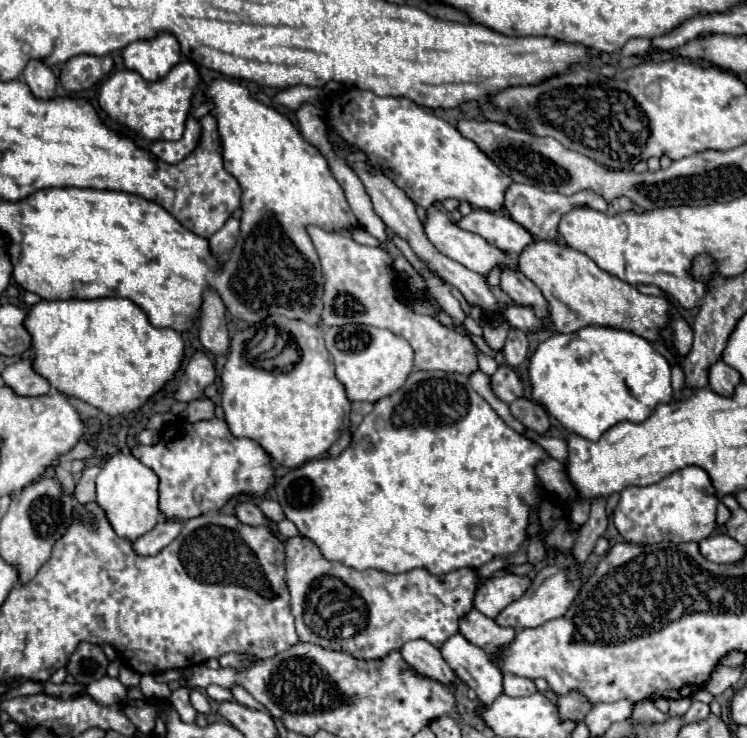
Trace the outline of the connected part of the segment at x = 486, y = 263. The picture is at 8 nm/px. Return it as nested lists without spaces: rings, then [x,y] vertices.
[[[430,206],[430,208],[428,208],[424,232],[426,232],[428,240],[430,240],[444,256],[448,256],[448,258],[460,262],[462,266],[466,266],[466,268],[472,270],[472,272],[478,272],[478,274],[486,276],[486,274],[488,274],[492,268],[496,268],[496,266],[502,268],[502,270],[504,270],[504,268],[508,268],[508,270],[518,270],[518,258],[514,258],[512,254],[508,254],[508,252],[504,252],[504,250],[500,250],[500,248],[490,246],[482,236],[458,228],[458,226],[446,216],[446,212],[438,210],[436,206]]]

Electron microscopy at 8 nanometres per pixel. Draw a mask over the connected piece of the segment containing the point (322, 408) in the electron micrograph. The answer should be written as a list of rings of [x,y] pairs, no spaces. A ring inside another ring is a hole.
[[[288,320],[288,334],[300,348],[300,360],[290,372],[270,372],[256,368],[246,360],[246,344],[256,334],[258,328],[250,326],[232,338],[222,372],[222,408],[226,422],[236,438],[252,438],[258,442],[272,464],[298,468],[312,458],[324,456],[336,438],[340,438],[344,422],[348,424],[350,400],[346,398],[344,384],[334,374],[334,360],[326,350],[324,336],[318,328],[310,328],[306,322]]]

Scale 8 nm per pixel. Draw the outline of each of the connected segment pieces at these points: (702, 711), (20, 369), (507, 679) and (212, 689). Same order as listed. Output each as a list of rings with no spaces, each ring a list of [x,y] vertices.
[[[692,702],[690,710],[684,716],[684,722],[698,722],[698,720],[706,720],[710,716],[710,706],[704,702]]]
[[[24,358],[16,364],[10,364],[2,372],[2,380],[6,386],[14,388],[14,392],[18,392],[20,396],[42,396],[42,394],[48,394],[48,390],[50,390],[48,380],[42,378],[34,370],[30,358]]]
[[[504,674],[504,694],[506,696],[530,696],[536,692],[536,686],[530,678]]]
[[[210,685],[206,688],[206,692],[211,699],[217,702],[231,701],[234,699],[230,690],[220,686]]]

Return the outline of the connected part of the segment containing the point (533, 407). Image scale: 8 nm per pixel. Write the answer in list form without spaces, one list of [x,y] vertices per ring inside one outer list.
[[[518,398],[510,404],[510,410],[512,416],[518,418],[526,428],[536,430],[538,434],[546,434],[550,430],[550,418],[542,404],[528,398]]]

